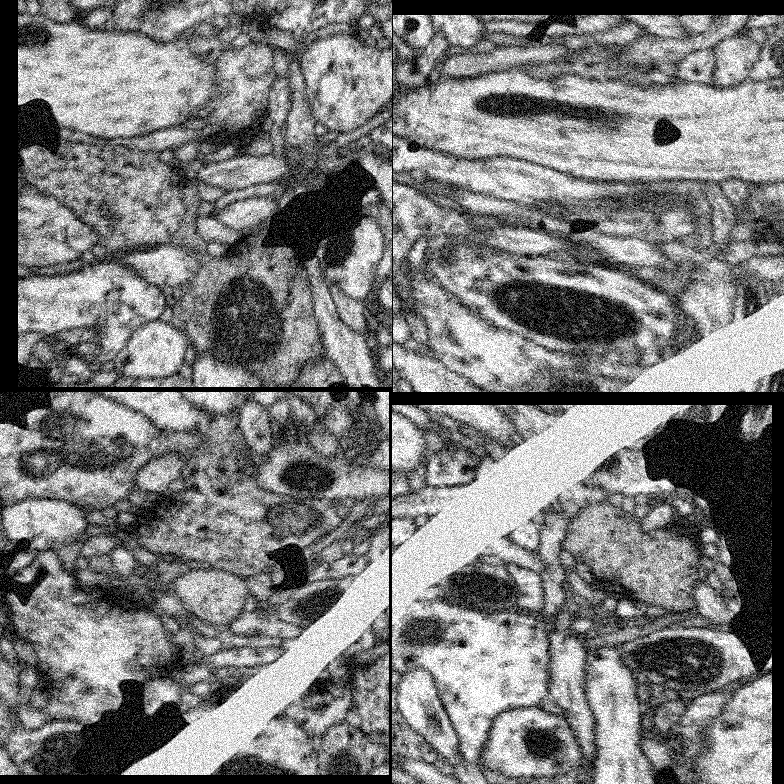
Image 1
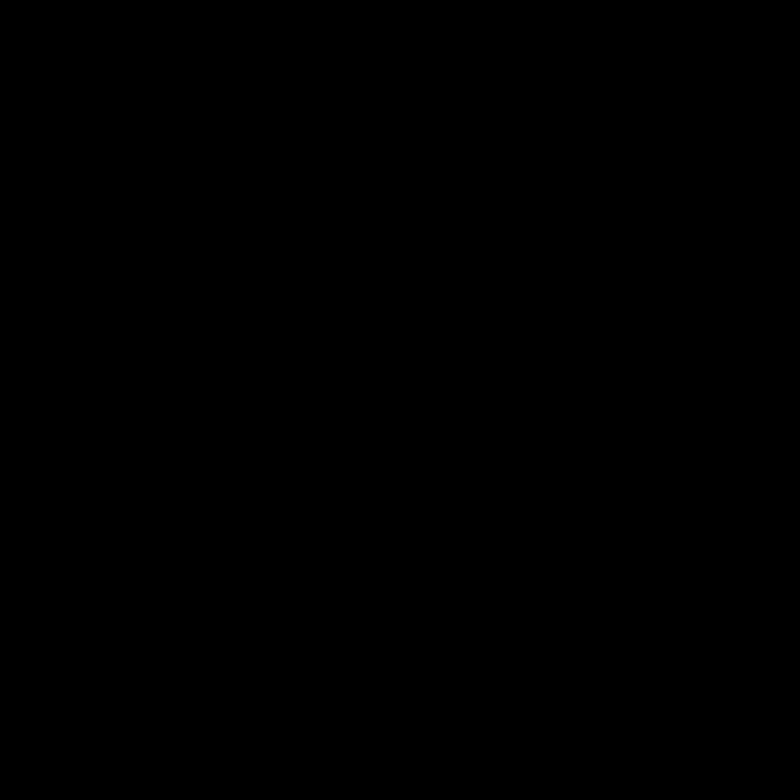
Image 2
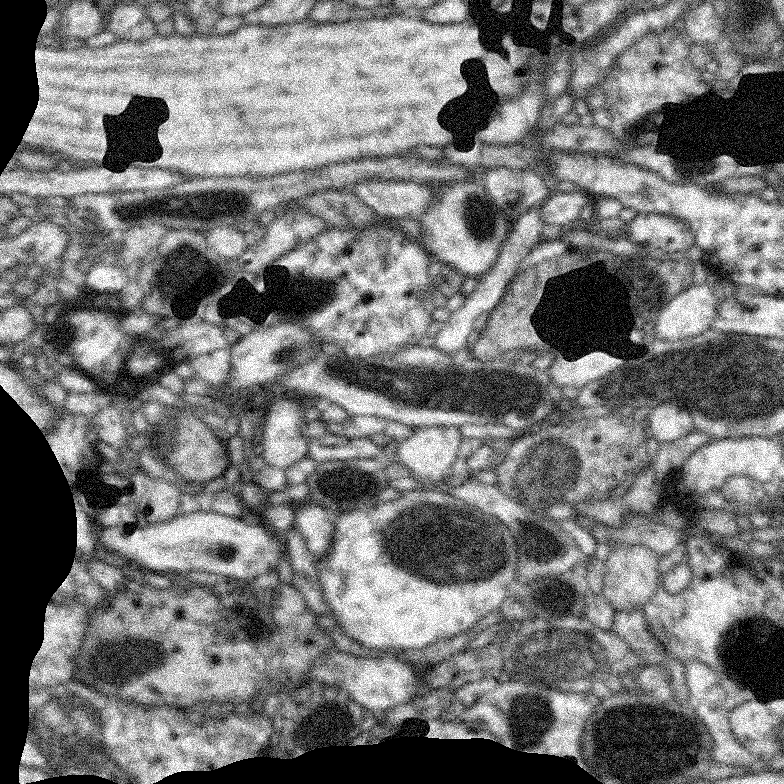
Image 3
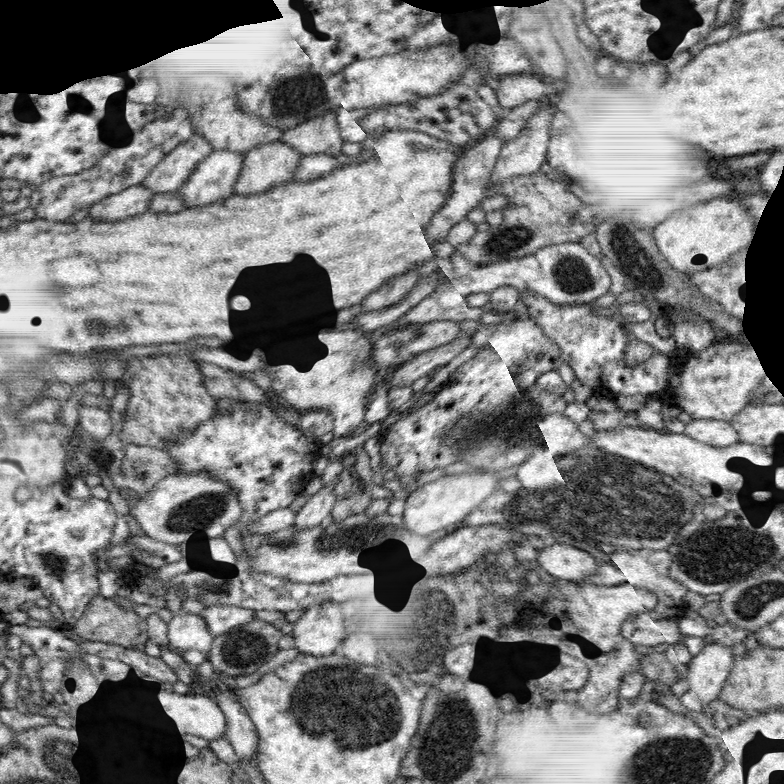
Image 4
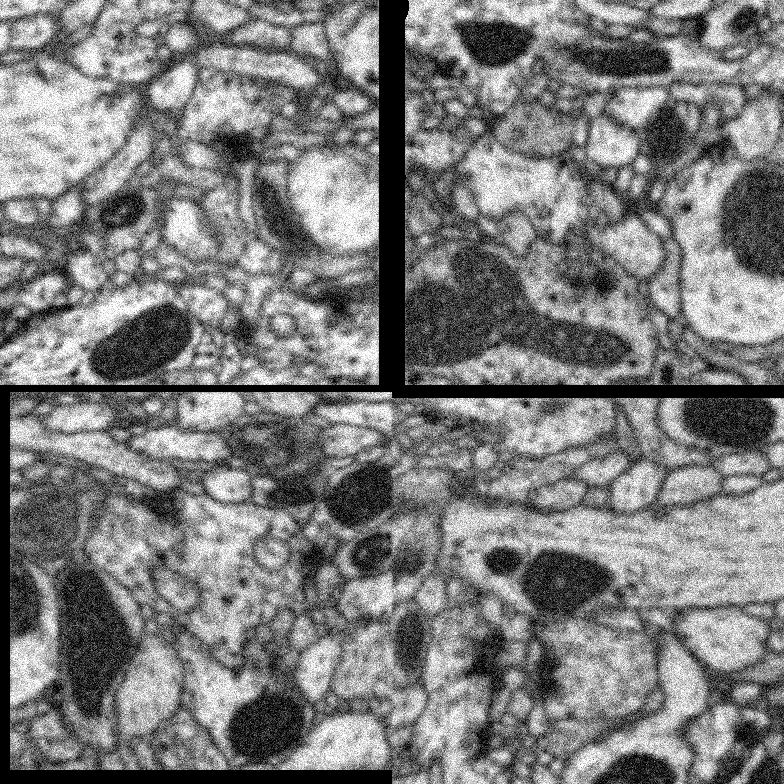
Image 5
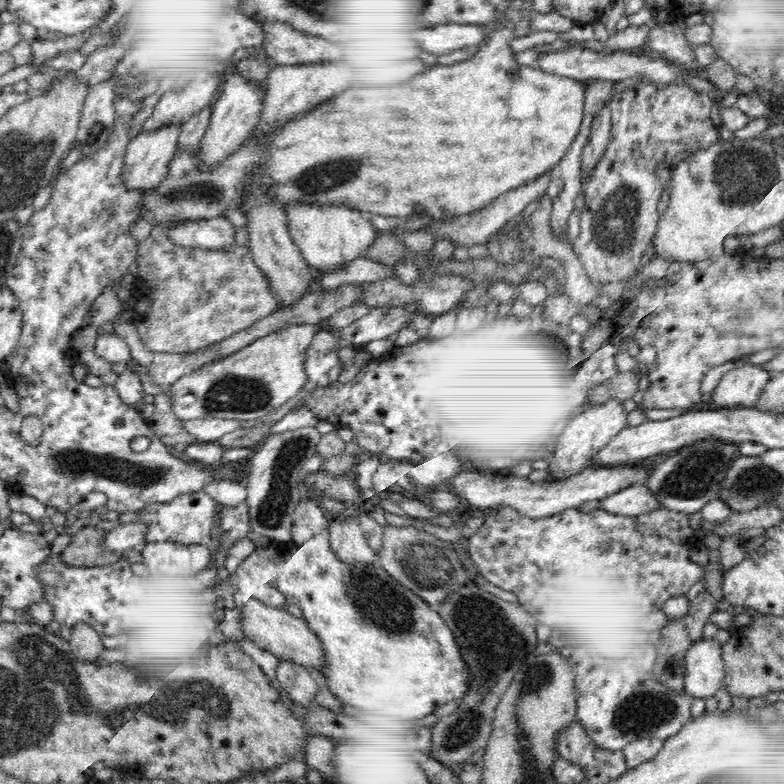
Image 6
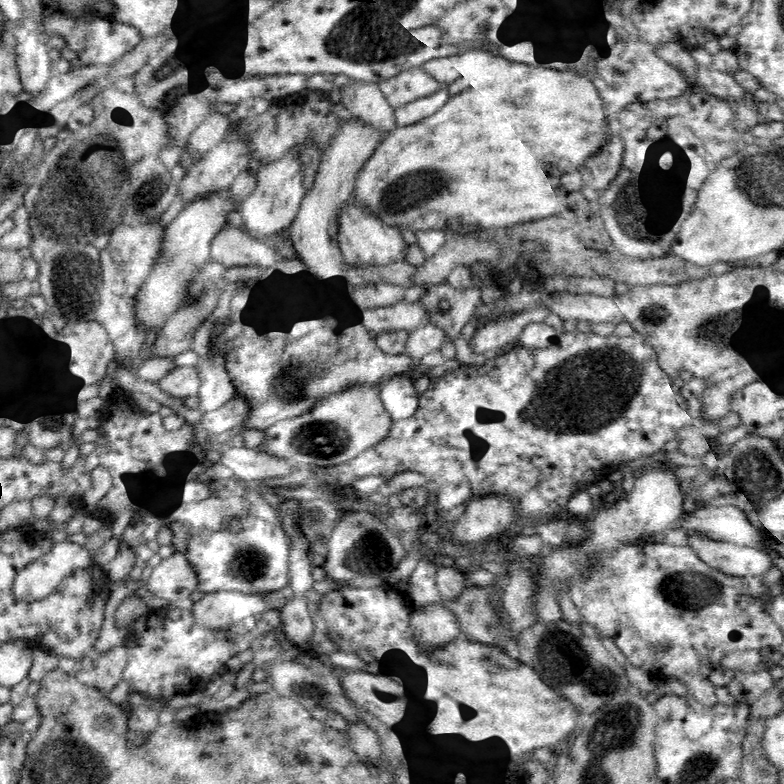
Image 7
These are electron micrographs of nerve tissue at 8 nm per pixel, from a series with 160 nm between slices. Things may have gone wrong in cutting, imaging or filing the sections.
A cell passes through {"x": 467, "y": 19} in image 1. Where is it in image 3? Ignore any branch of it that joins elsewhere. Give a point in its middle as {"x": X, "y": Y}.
{"x": 295, "y": 5}

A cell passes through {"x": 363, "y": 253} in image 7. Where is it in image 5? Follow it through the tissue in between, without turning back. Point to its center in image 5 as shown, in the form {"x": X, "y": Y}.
{"x": 726, "y": 639}

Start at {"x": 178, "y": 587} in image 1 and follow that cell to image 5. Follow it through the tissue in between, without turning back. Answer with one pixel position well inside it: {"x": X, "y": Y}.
{"x": 153, "y": 688}

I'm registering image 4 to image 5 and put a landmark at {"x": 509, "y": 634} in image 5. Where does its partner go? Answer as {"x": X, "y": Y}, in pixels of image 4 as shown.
{"x": 63, "y": 362}

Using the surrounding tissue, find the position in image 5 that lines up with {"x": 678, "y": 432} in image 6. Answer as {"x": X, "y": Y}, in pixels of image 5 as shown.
{"x": 289, "y": 439}

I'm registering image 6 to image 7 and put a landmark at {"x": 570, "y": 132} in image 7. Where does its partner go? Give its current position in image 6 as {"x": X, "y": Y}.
{"x": 567, "y": 135}

